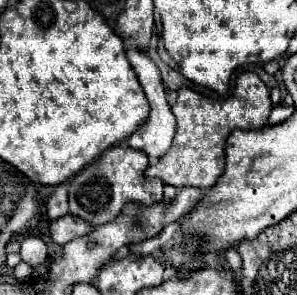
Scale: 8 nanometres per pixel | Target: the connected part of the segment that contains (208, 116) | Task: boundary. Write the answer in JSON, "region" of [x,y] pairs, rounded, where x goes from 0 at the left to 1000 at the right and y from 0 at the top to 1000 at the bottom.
{"region":[[[811,244],[798,264],[791,312],[764,332],[704,332],[643,298],[609,298],[596,312],[596,346],[582,353],[582,386],[596,400],[596,454],[556,529],[515,549],[488,597],[535,603],[556,624],[657,631],[704,644],[731,624],[758,569],[758,488],[778,441],[872,441],[899,420],[919,353],[906,339],[906,298],[852,244]]]}

